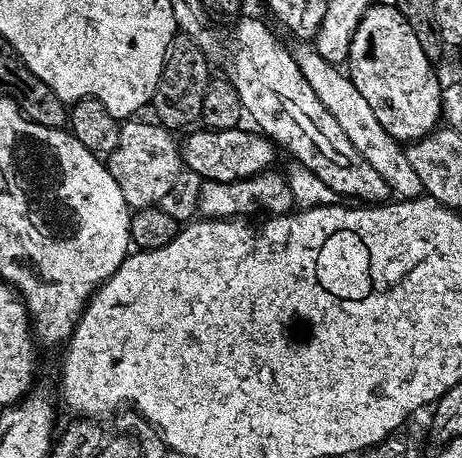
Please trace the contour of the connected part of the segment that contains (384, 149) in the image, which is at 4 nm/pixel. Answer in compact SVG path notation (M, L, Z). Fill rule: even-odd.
M293 41L288 44L288 49L291 57L295 57L295 65L299 65L303 77L307 77L307 85L311 85L315 97L323 101L323 109L327 109L327 113L335 117L339 129L347 133L347 141L355 145L359 157L363 157L363 161L367 161L367 165L371 165L371 169L375 169L375 173L379 173L379 177L387 181L390 192L401 199L422 198L423 188L419 181L419 173L415 173L411 161L407 161L405 147L398 143L395 137L391 137L391 133L387 133L383 125L379 125L379 117L375 117L371 105L367 105L363 93L355 89L348 74L340 66L323 61L312 42Z

